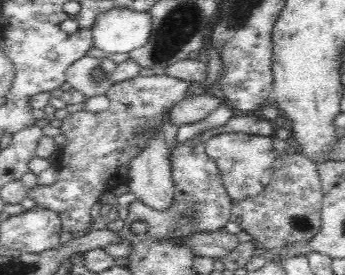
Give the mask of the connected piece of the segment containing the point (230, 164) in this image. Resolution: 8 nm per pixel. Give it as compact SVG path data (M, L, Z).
M220 133L206 142L205 150L208 157L216 163L222 185L233 202L256 197L269 184L275 161L271 137L247 133Z

